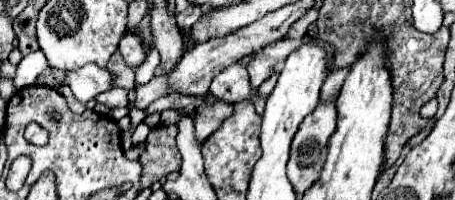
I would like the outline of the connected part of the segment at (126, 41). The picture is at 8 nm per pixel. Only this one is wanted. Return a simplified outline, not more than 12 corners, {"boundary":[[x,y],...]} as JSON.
{"boundary":[[126,33],[120,53],[128,67],[146,59],[146,43],[138,33]]}

